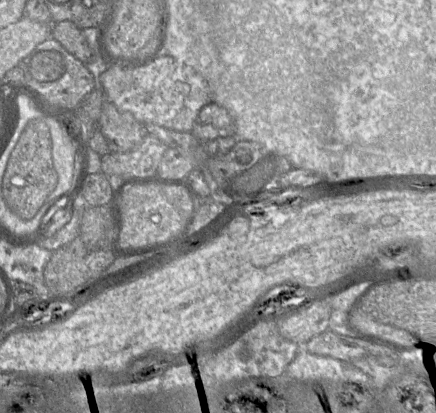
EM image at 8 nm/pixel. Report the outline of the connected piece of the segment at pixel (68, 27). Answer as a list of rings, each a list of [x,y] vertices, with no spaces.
[[[73,21],[52,24],[51,37],[84,64],[91,64],[92,51],[82,30]]]

